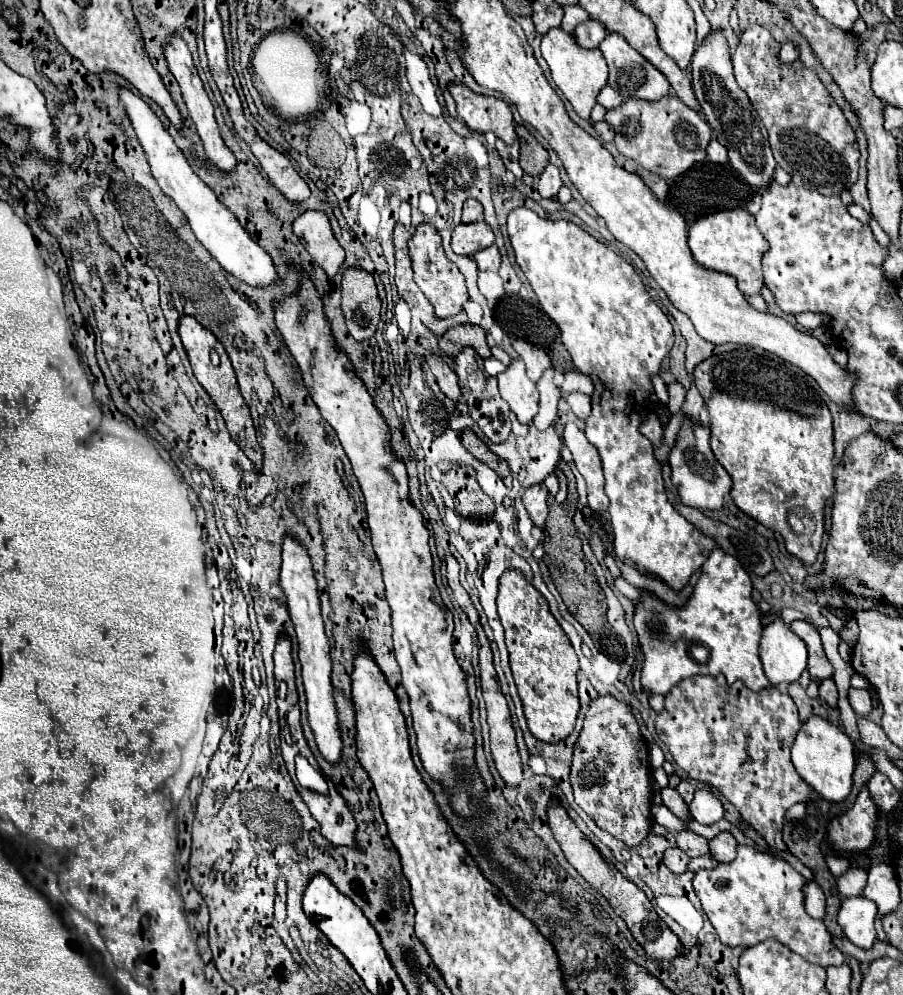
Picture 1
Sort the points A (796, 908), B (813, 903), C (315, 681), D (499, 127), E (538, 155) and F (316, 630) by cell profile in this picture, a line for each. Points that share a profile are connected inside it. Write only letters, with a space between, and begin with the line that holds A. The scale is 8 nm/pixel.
A
B
C F
D
E

